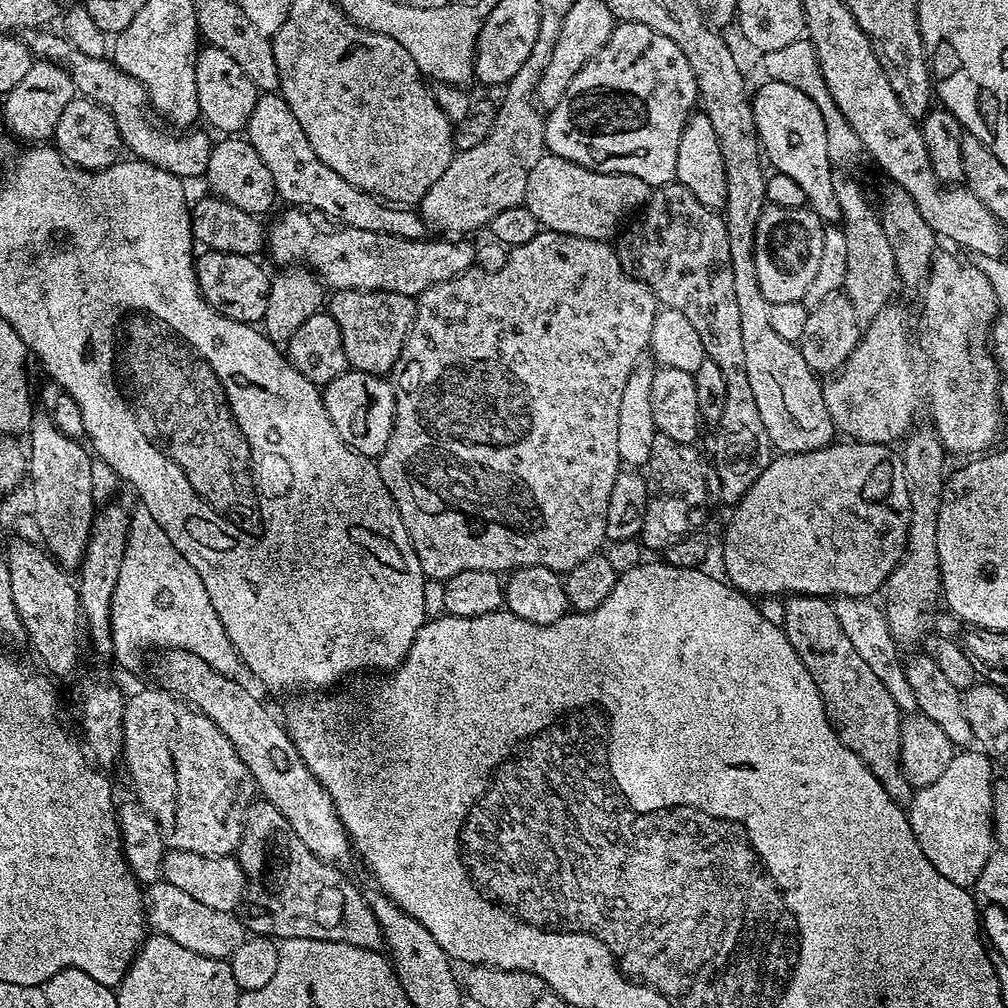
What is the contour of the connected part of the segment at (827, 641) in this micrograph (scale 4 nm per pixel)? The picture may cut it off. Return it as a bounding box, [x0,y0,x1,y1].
[782,595,899,778]

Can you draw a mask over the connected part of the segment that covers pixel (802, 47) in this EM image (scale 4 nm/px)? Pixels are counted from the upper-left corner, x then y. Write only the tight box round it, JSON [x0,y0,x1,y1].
[763,38,861,166]

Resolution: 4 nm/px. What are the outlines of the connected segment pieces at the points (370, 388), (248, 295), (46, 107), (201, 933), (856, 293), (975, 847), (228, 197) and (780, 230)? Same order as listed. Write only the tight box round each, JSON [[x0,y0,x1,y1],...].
[[323,370,396,458],[194,250,269,325],[3,59,77,142],[146,878,246,960],[834,180,898,322],[906,750,994,886],[203,134,278,218],[752,207,824,304]]

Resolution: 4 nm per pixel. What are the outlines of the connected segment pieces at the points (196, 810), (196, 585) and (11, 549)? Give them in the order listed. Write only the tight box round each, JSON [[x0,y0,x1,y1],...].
[[121,686,247,857],[112,510,237,674],[6,539,82,679]]

